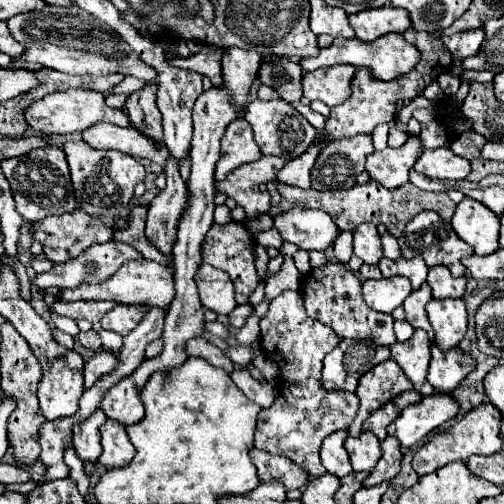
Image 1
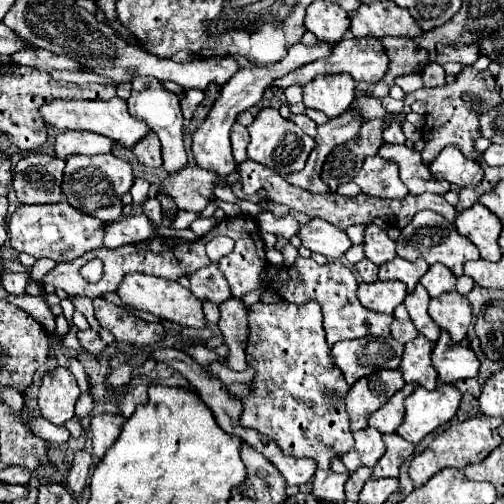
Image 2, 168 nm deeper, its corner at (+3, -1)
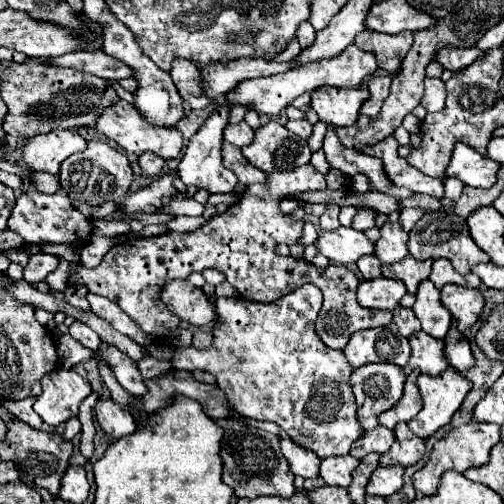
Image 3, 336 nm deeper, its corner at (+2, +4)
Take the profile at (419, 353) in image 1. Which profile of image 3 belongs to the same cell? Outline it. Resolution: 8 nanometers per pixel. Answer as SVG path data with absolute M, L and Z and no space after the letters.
M417 332L415 336L409 338L409 344L411 344L411 358L407 366L403 368L405 374L419 368L423 374L437 376L449 366L445 352L443 352L445 350L443 340L437 340L425 332Z

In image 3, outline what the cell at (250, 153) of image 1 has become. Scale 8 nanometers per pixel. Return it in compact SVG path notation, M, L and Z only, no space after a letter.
M243 120L243 122L239 122L239 124L227 124L225 130L223 130L223 138L225 138L227 142L243 148L243 146L247 146L247 144L253 142L255 132L253 132L253 128Z

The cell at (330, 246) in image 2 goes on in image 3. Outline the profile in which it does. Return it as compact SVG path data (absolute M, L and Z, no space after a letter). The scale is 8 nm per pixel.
M339 226L333 232L319 232L317 248L321 254L325 254L335 264L353 264L361 256L375 254L375 244L363 234L353 228Z

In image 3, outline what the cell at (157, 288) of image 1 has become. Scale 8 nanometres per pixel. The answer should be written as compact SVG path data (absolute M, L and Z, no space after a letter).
M189 280L169 282L161 292L161 300L173 314L193 326L207 326L217 316L215 304L209 302L203 290L193 286Z

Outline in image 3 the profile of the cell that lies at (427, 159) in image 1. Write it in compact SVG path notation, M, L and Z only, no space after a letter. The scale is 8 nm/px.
M457 142L447 166L447 176L459 178L473 188L491 188L497 182L499 168L501 164L483 154L477 154L471 146Z

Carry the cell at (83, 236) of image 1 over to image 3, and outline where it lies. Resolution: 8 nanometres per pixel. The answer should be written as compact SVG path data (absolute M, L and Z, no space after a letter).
M27 190L17 198L13 214L9 218L9 228L23 236L27 244L85 244L91 240L91 220L77 212L63 192L43 194L37 190Z

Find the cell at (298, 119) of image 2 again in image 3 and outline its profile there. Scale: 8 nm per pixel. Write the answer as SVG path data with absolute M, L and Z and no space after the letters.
M289 120L287 124L285 124L285 128L289 130L289 132L293 132L293 134L297 134L299 138L303 138L303 140L309 140L309 136L311 136L311 132L313 132L313 126L309 124L309 120Z

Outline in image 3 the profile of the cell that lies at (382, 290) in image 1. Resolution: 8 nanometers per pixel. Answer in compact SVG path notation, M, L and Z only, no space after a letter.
M373 278L363 280L357 288L357 302L363 308L375 308L375 310L393 310L399 306L401 298L407 294L405 286L401 282L393 282L387 278Z

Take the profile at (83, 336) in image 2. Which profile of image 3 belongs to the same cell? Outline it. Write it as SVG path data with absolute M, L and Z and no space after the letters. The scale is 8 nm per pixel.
M73 322L71 328L69 328L69 334L71 334L77 342L81 342L85 348L91 348L91 350L97 350L97 346L101 344L101 338L99 338L89 326L85 326L85 324L81 324L81 322Z

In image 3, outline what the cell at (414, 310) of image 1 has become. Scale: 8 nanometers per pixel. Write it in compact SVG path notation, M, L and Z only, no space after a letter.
M425 280L425 282L421 282L415 296L417 296L417 302L413 306L413 312L419 318L423 332L431 334L433 338L445 338L453 316L443 306L441 292L433 286L431 280Z

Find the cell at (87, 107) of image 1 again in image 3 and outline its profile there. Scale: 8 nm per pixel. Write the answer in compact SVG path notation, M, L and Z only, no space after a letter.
M119 100L109 110L103 110L101 118L95 124L95 130L101 132L103 136L115 140L125 152L137 154L137 156L143 152L153 152L153 154L161 156L163 160L171 160L171 158L179 156L181 146L183 146L183 136L175 126L169 126L169 128L167 126L151 126L145 120L145 116L137 108L129 106L125 100Z

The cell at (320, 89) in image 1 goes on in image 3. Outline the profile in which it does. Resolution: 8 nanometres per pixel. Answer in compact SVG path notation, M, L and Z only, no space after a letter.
M321 88L313 92L311 108L317 112L319 120L325 124L353 126L367 98L369 98L367 88L353 88L353 90Z

